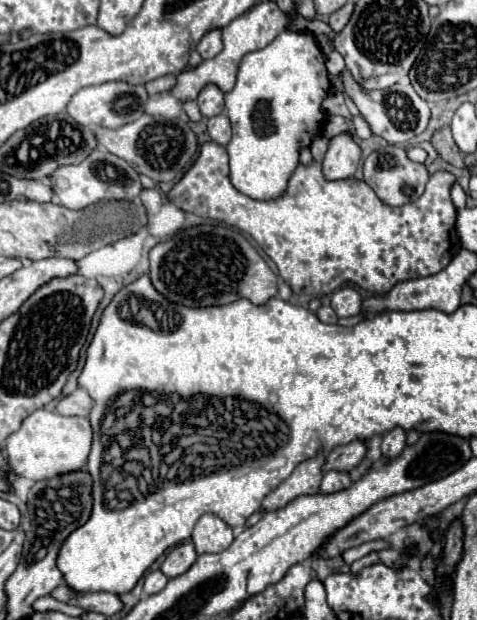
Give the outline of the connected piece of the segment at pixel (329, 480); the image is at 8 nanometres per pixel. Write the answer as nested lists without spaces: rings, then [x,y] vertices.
[[[327,471],[321,481],[321,493],[335,493],[351,485],[347,471]]]

